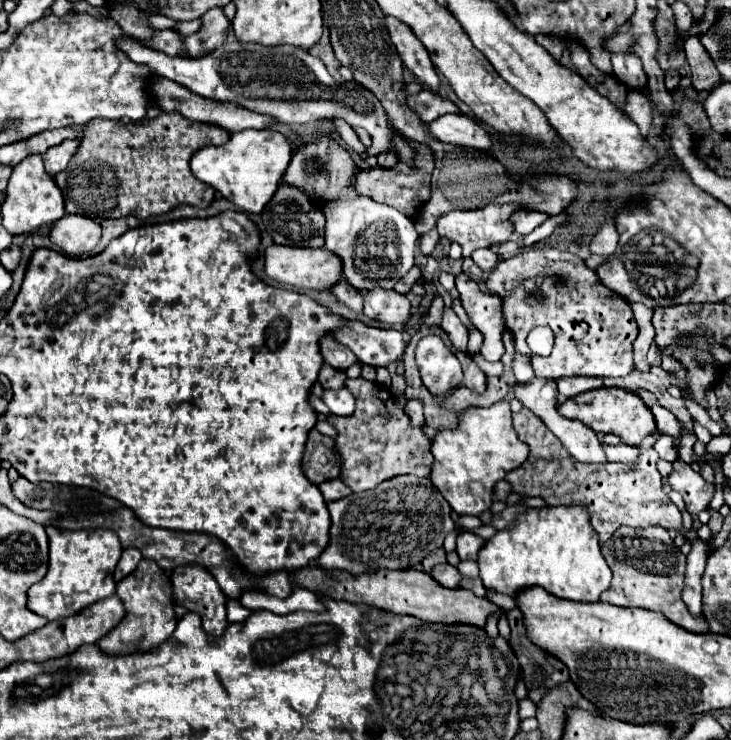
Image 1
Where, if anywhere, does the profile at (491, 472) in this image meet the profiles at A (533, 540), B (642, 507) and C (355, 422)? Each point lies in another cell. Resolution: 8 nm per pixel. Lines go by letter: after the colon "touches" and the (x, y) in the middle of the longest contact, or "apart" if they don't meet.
A: apart
B: touches (519, 440)
C: touches (433, 458)

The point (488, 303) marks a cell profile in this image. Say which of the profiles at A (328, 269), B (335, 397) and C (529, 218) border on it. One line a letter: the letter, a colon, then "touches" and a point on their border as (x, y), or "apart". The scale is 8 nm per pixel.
A: apart
B: apart
C: apart

